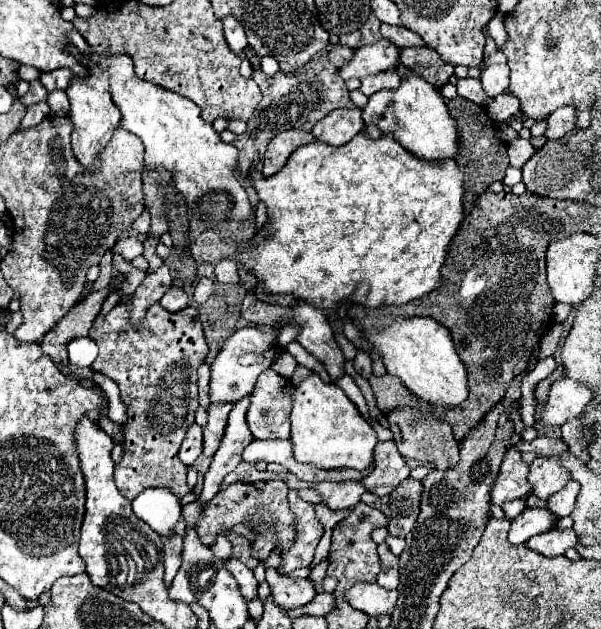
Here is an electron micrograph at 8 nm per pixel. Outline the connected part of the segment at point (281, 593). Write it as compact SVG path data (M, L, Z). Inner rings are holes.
M266 569L266 581L274 593L274 601L284 609L296 609L308 605L314 597L314 585L310 579L292 579L276 575L276 569Z

